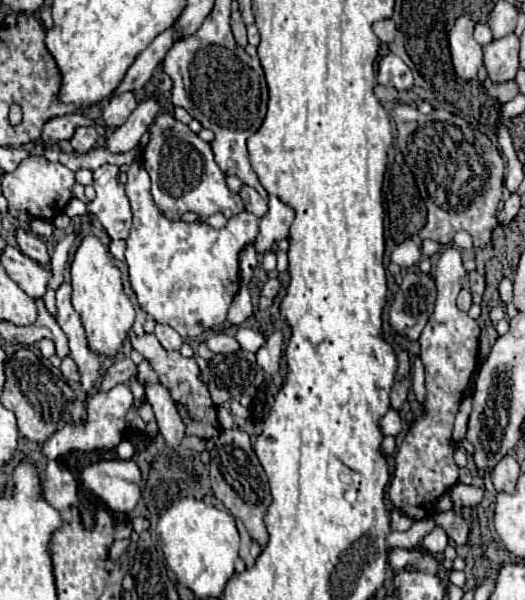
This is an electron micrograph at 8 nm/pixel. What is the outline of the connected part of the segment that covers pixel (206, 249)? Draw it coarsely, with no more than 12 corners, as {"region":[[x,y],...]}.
{"region":[[141,162],[125,260],[141,310],[183,340],[221,326],[259,218],[169,220]]}

